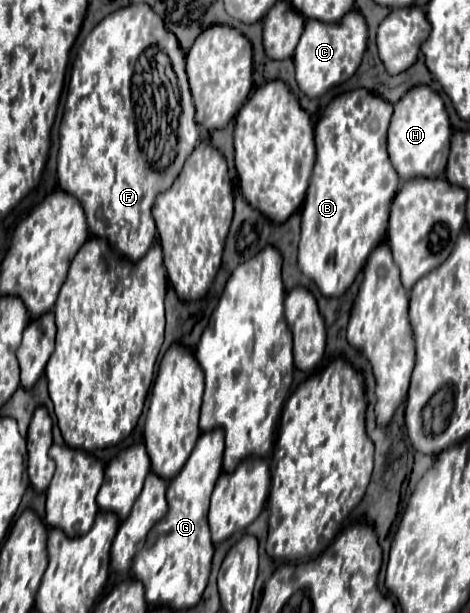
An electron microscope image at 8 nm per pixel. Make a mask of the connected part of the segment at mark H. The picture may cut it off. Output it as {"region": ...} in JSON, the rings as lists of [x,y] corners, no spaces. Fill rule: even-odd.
{"region":[[[419,85],[419,87],[413,87],[397,105],[395,105],[395,113],[393,113],[393,119],[391,119],[391,125],[389,125],[389,157],[391,157],[391,163],[395,167],[395,171],[399,173],[399,177],[403,181],[409,181],[409,179],[415,179],[415,177],[439,177],[439,171],[435,169],[435,157],[439,153],[443,153],[447,149],[449,153],[449,143],[451,143],[451,123],[449,123],[449,115],[447,115],[447,109],[445,109],[445,103],[443,99],[429,87],[425,85]]]}

